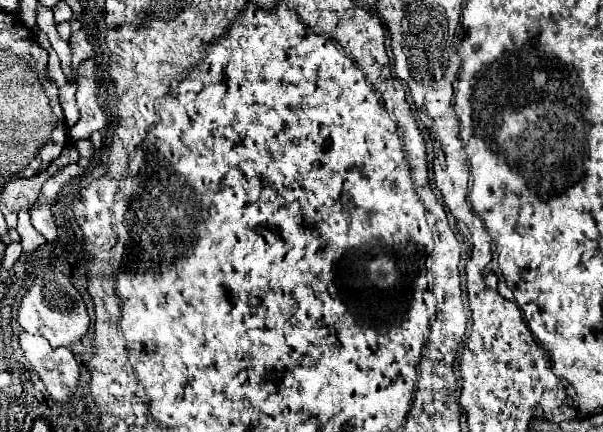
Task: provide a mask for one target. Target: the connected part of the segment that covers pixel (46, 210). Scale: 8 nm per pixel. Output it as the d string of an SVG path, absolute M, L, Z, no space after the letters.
M41 204L39 208L33 208L31 220L33 220L33 226L45 236L47 242L53 242L57 238L55 220L53 220L53 214L51 214L51 204Z

